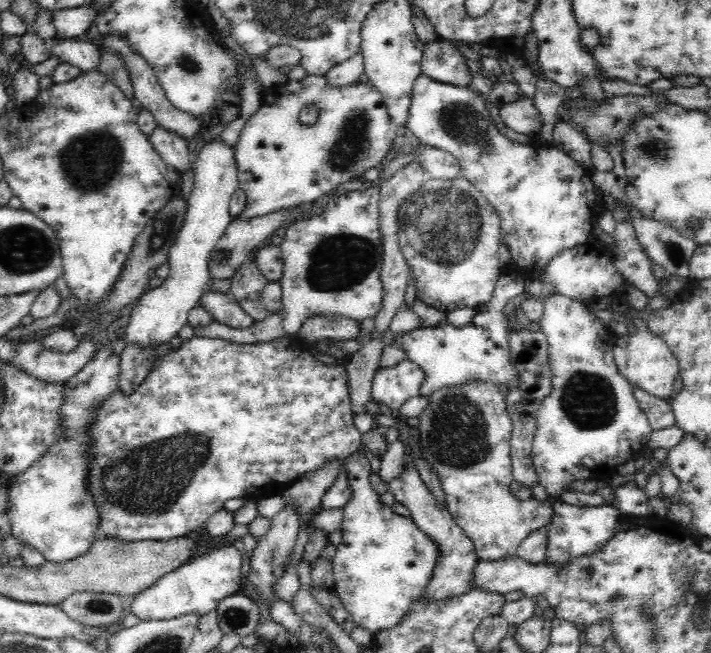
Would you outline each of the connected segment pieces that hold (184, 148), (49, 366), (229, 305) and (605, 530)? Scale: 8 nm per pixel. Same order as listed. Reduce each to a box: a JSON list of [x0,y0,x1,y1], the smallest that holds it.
[[147,126,193,173],[11,336,97,382],[198,290,255,329],[545,501,621,566]]

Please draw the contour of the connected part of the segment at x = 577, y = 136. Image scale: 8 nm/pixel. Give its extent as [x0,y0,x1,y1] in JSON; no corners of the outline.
[552,117,593,169]

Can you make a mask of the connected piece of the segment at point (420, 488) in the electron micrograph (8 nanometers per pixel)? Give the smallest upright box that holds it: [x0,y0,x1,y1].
[387,455,480,600]

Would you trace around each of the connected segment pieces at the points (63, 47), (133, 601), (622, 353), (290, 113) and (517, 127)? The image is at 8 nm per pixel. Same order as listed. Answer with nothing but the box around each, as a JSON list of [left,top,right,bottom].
[[50,39,101,73],[127,547,242,622],[611,319,679,399],[234,76,398,219],[499,98,543,136]]

